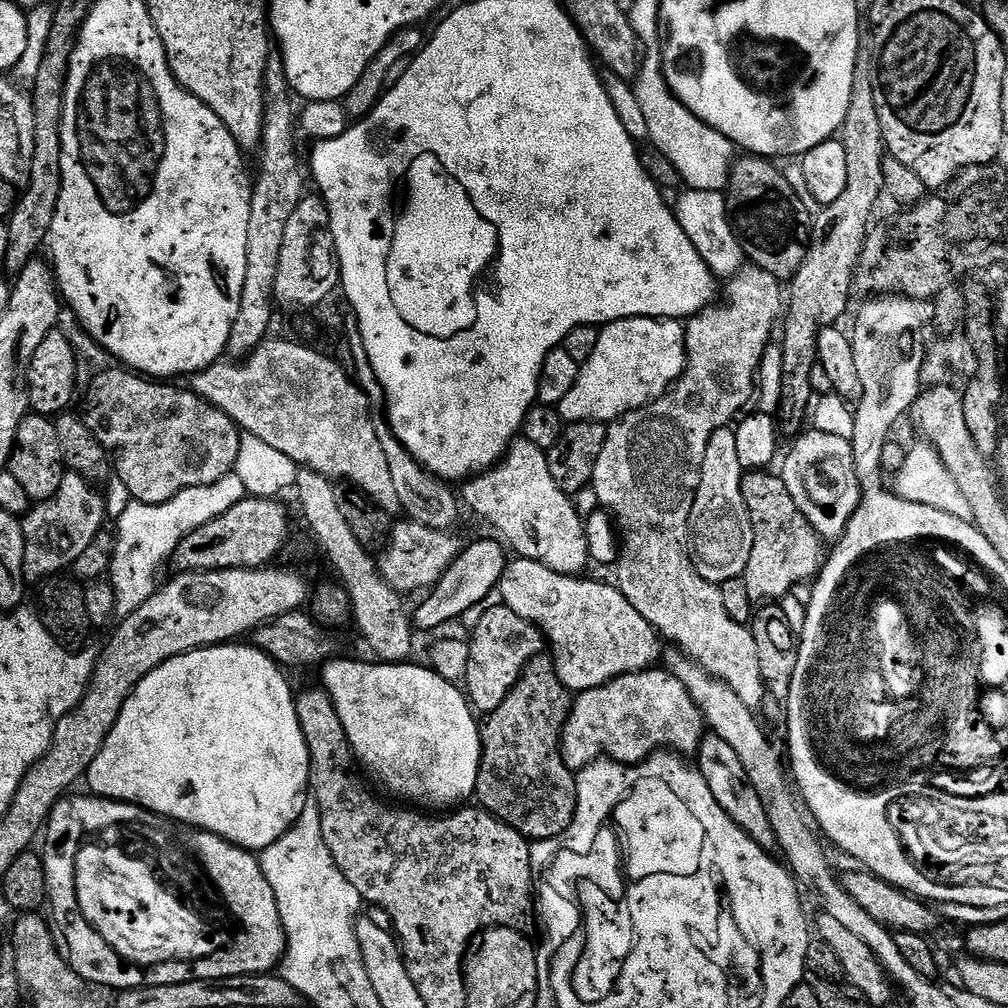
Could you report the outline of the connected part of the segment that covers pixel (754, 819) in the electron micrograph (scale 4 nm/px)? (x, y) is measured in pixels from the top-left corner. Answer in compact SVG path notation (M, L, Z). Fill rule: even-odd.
M715 734L705 735L704 741L700 744L698 753L698 767L702 778L706 778L706 786L710 786L710 794L726 810L726 814L746 833L758 846L772 850L776 848L776 835L770 826L770 818L766 818L766 810L762 806L762 798L758 798L758 790L750 786L746 770L742 770L742 761L738 759L738 754L734 754L734 749L730 747L730 742L726 742Z

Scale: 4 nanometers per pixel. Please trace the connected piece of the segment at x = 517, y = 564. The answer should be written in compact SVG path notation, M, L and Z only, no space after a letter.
M516 558L510 564L510 578L512 574L512 600L510 606L514 610L514 614L518 614L522 618L526 618L530 623L536 625L544 634L547 647L550 649L550 655L554 663L556 663L556 676L568 688L569 692L579 694L586 690L594 690L598 686L602 686L606 682L610 682L614 678L624 676L627 672L642 672L657 663L662 656L661 637L655 628L650 626L650 622L646 622L646 618L642 618L642 614L638 614L638 610L634 610L634 606L630 606L630 602L616 587L615 583L608 582L603 584L600 580L584 580L580 576L567 576L566 574L558 574L554 570L550 570L546 566L542 566L533 560L525 560Z

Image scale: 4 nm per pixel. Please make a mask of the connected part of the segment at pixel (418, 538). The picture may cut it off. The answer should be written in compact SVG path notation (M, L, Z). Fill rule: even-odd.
M415 522L408 524L397 523L393 527L387 541L388 553L379 557L378 567L380 576L396 592L409 594L420 589L431 589L443 576L462 549L456 534L439 532L433 528L427 528Z

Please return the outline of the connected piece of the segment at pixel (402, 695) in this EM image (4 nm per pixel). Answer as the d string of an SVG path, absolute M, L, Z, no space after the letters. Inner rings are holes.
M333 658L327 661L327 663L323 665L322 671L324 671L324 681L322 681L322 687L325 692L328 692L330 694L330 698L334 702L334 706L338 710L338 718L340 719L340 721L342 722L342 726L346 730L346 738L350 742L350 746L352 747L353 757L355 757L355 759L358 761L359 767L361 769L363 769L362 767L369 768L369 770L372 771L374 775L376 775L377 782L380 783L381 786L384 787L386 791L393 792L394 795L401 796L401 798L404 800L409 800L409 802L404 801L407 802L409 805L419 806L421 809L424 810L448 810L451 809L453 806L460 806L463 805L465 802L471 801L473 797L475 797L476 795L476 783L478 782L478 770L480 769L481 725L478 723L477 713L474 711L472 705L468 703L467 695L465 695L465 693L461 691L459 687L452 685L445 678L440 677L436 672L434 672L432 668L425 666L424 664L423 666L420 664L412 664L413 662L405 662L405 663L373 662L374 664L363 664L363 662L360 660L340 660L340 659L341 658Z

